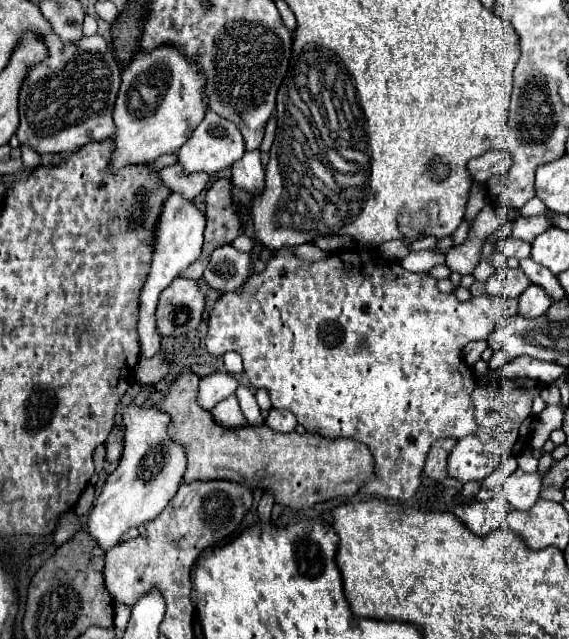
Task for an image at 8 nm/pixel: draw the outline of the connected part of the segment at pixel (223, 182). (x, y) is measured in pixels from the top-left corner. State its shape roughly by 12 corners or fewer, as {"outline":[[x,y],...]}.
{"outline":[[229,179],[207,191],[207,229],[199,259],[181,277],[201,279],[211,251],[243,233]]}

